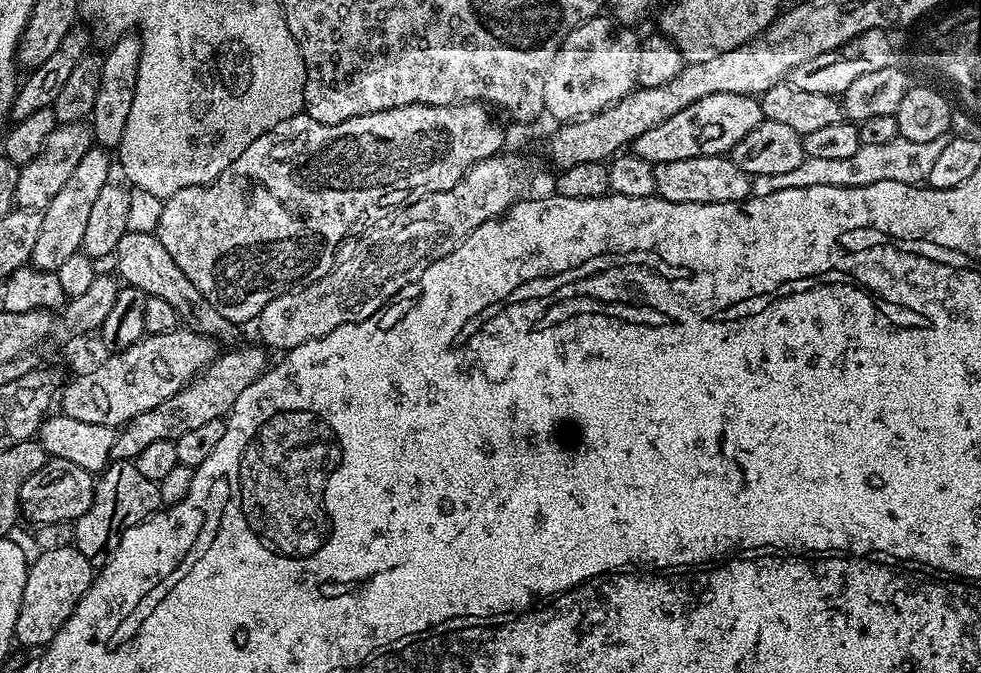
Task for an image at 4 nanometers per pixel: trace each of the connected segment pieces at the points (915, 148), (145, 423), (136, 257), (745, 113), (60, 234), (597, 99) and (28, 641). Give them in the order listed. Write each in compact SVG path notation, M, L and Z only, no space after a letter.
M948 136L934 138L934 142L910 142L909 140L894 139L879 146L861 144L859 150L851 158L823 159L805 158L798 170L790 170L790 174L774 174L763 177L764 192L778 190L794 190L810 186L842 186L857 188L870 186L874 182L906 182L907 184L923 185L927 181L934 161L939 158L946 147Z
M255 347L228 352L225 356L224 353L217 355L211 364L205 366L203 372L197 374L185 388L178 390L178 394L166 398L166 402L158 402L154 410L146 410L129 424L123 425L112 447L112 460L135 461L136 456L142 454L142 450L146 450L146 446L153 442L176 441L182 434L203 426L206 422L224 420L232 411L234 402L238 402L242 390L263 376L269 367L269 353L263 347Z
M125 232L122 242L118 242L114 253L116 260L115 271L119 279L129 288L137 288L154 298L162 298L164 301L176 308L177 317L194 332L201 332L203 336L209 336L211 340L223 342L232 340L238 332L237 325L231 320L222 318L206 298L202 298L202 290L178 270L178 262L166 254L166 246L151 232Z
M709 94L707 98L698 98L698 102L694 102L694 106L686 106L686 110L678 110L678 114L673 114L670 118L666 118L666 122L662 122L662 126L654 126L654 130L646 130L646 134L638 134L638 138L633 140L630 145L630 151L638 154L638 158L646 158L646 162L650 162L654 166L662 162L679 162L682 158L723 156L731 153L732 148L738 146L738 142L742 142L742 138L746 138L746 134L750 134L750 130L754 130L754 126L758 126L763 121L764 115L760 109L760 102L757 97L747 96L746 94Z
M99 146L86 150L86 154L82 154L82 162L78 162L78 167L66 181L66 186L62 186L62 190L58 190L58 195L50 201L50 206L44 208L42 226L38 230L30 261L31 267L36 271L57 273L66 258L81 251L86 222L90 222L90 210L102 186L110 182L108 171L111 170L112 164L108 161L108 156L109 153Z
M604 14L570 30L546 74L544 112L552 115L556 122L581 120L626 98L626 94L637 87L638 36L632 31L631 27L618 24Z
M74 546L62 550L46 550L34 563L28 565L26 586L22 590L22 606L16 623L17 645L25 644L32 650L43 649L62 630L66 618L78 606L82 594L92 585L94 566Z

